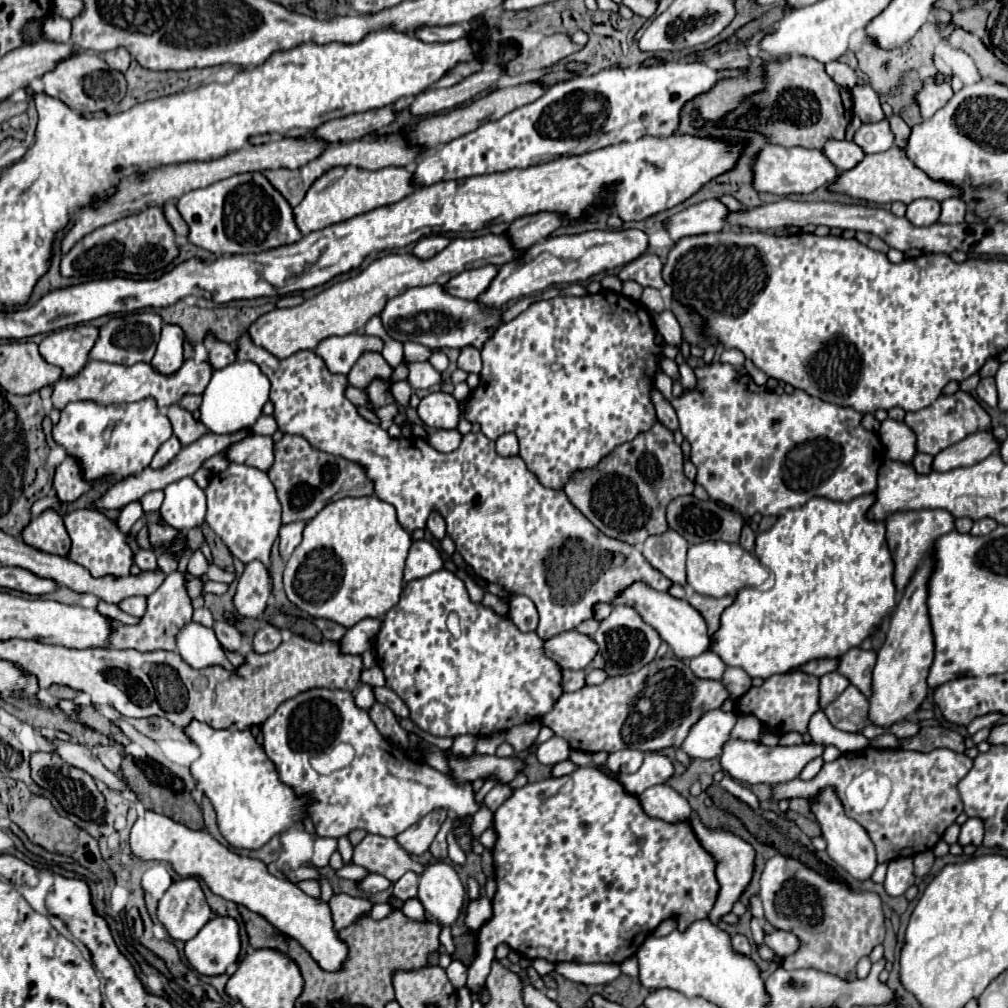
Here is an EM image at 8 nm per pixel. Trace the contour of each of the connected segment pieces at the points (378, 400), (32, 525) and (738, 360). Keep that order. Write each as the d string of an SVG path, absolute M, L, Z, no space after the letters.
M374 379L374 381L364 389L374 409L388 405L388 403L384 401L384 387L386 387L386 385L390 385L390 381L386 381L386 379Z
M54 509L42 511L22 529L22 541L38 551L52 555L66 555L70 551L70 537L64 529L62 517Z
M726 349L720 357L722 363L729 363L734 366L738 374L745 363L744 354L738 349Z

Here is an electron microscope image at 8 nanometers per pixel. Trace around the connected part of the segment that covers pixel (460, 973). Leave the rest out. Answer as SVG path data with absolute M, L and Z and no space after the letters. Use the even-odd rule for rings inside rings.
M453 960L445 971L454 988L459 989L466 984L468 968L461 962Z

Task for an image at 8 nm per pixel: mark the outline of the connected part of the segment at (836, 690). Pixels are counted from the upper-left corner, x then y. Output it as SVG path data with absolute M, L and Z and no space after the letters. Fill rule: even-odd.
M838 671L826 673L820 679L820 707L826 707L830 701L834 701L848 685L850 685L850 681L844 675L840 675Z

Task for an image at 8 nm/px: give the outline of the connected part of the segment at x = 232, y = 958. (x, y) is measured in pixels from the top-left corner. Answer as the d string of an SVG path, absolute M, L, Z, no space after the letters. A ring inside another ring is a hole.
M232 917L210 919L184 947L188 963L200 975L222 975L228 965L238 963L240 927Z

